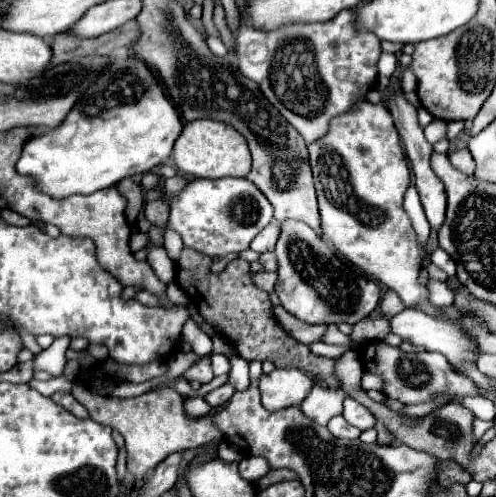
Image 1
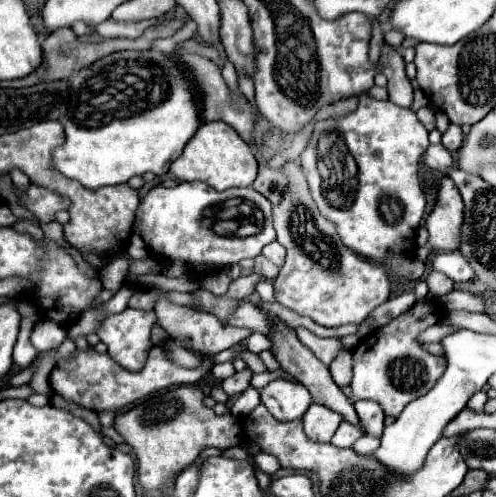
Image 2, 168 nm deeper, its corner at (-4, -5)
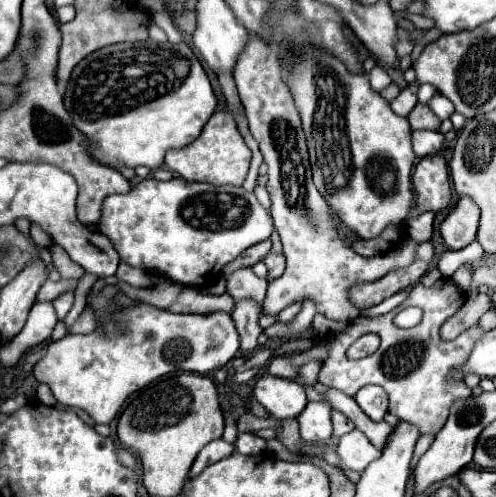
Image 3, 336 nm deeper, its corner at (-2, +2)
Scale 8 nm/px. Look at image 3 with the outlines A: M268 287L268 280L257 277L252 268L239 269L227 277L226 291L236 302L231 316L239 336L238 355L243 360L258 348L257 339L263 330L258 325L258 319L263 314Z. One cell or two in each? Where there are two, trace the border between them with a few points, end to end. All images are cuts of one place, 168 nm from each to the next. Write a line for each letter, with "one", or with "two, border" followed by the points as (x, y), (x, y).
A: two, border (236, 302), (242, 299), (251, 299), (261, 309)

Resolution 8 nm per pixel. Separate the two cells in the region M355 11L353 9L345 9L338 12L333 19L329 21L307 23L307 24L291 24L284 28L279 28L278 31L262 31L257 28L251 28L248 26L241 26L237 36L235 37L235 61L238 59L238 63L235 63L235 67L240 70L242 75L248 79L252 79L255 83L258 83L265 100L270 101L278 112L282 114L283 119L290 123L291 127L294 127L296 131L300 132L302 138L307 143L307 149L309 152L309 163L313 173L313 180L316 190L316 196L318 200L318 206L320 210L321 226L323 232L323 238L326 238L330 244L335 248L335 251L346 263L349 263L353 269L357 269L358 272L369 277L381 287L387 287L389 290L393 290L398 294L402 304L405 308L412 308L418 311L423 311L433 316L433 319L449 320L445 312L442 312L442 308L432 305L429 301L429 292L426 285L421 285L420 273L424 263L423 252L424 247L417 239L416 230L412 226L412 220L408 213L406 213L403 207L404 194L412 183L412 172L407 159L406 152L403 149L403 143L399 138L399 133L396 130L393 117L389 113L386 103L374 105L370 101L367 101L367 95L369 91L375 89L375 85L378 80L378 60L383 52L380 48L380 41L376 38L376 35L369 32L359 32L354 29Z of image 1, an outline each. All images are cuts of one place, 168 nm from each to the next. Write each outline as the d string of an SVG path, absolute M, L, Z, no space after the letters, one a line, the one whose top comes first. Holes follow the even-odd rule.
M345 9L329 21L291 24L278 31L262 31L257 28L241 26L235 37L235 67L242 75L258 83L265 100L270 101L283 119L290 123L310 145L327 135L332 119L345 115L361 101L367 100L369 91L375 89L378 80L378 60L383 52L376 35L354 29L355 11Z
M367 100L361 101L361 103L358 103L355 108L353 108L353 111L349 111L349 113L346 113L345 115L340 115L339 117L332 119L327 135L322 136L322 139L315 143L307 145L307 149L309 152L309 163L313 173L316 196L320 210L323 238L326 238L326 240L334 246L337 254L339 254L346 263L349 263L353 269L357 269L358 272L369 277L369 279L377 281L381 287L385 286L389 288L389 290L396 292L405 308L423 311L423 313L433 316L433 319L449 320L448 316L445 315L445 312L442 312L442 308L438 308L436 305L430 303L428 288L426 288L426 285L421 285L420 273L424 263L424 247L418 241L416 230L414 230L414 227L412 226L412 220L403 207L404 194L412 183L412 172L409 159L407 159L406 152L403 149L403 143L401 142L401 138L399 138L399 133L396 130L393 117L389 113L386 103L374 105Z

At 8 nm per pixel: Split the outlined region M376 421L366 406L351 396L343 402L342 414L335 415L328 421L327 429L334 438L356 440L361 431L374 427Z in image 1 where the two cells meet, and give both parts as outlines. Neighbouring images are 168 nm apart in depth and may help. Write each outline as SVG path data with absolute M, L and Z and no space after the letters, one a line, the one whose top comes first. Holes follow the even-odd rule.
M351 396L344 399L341 415L348 424L358 427L361 431L373 428L376 423L372 412Z
M341 414L335 415L328 421L327 429L338 439L356 440L361 435L361 430L348 424Z

